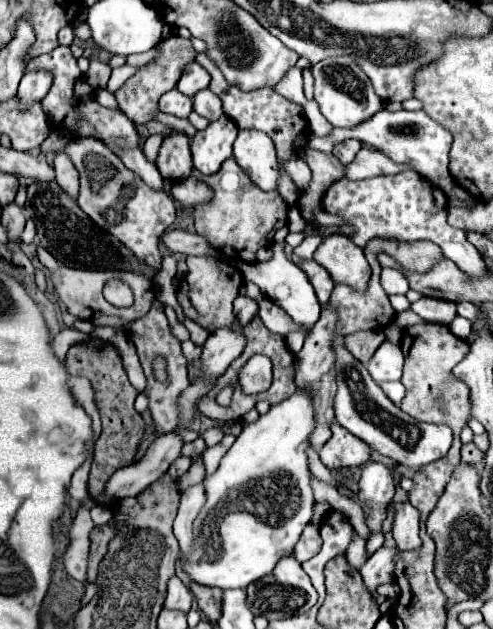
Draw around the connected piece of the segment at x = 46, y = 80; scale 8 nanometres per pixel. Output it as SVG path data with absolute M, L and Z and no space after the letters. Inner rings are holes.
M32 70L26 72L20 86L18 86L18 98L22 100L22 106L30 104L32 100L42 100L52 86L52 74L48 70Z

